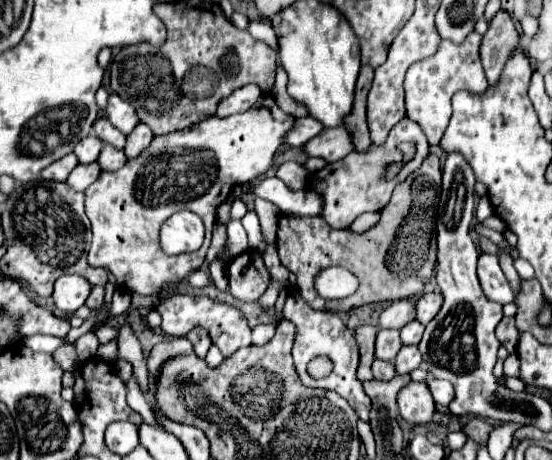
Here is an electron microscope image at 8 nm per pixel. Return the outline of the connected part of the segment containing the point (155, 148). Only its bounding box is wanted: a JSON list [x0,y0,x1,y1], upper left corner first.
[85,101,295,295]

